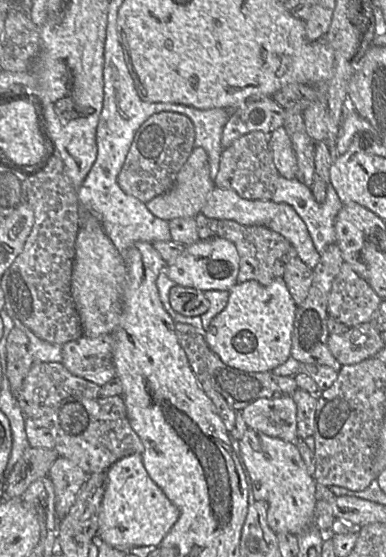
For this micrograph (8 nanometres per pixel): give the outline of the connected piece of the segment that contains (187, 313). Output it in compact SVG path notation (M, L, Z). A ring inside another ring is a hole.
M180 285L171 288L169 302L175 312L185 317L200 316L210 306L205 291Z

